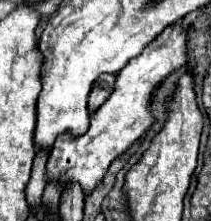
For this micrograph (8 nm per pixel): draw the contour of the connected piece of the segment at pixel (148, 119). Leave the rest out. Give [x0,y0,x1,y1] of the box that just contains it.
[47,21,189,193]

